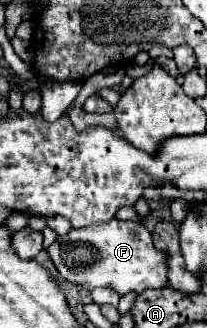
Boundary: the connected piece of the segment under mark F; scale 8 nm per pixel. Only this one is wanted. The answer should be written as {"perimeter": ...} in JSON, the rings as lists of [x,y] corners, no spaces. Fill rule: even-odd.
{"perimeter":[[[113,218],[97,226],[71,230],[65,236],[57,236],[47,252],[65,280],[87,290],[97,286],[111,286],[117,294],[125,296],[133,290],[143,292],[147,288],[167,286],[167,254],[153,246],[151,232],[135,220],[123,222]]]}

